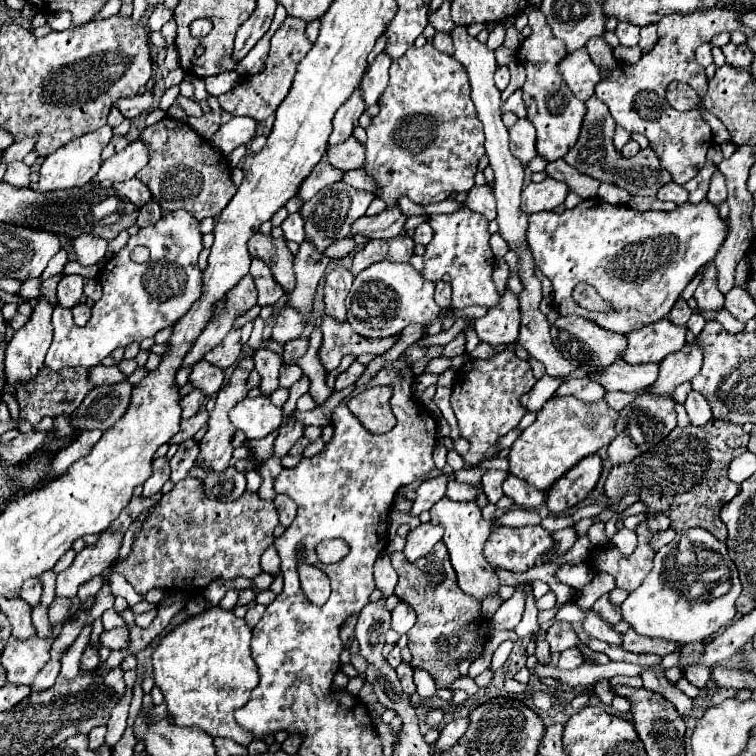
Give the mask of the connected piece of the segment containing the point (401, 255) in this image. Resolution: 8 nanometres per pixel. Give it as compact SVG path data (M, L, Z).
M400 234L390 240L370 240L364 244L356 254L352 262L352 274L356 276L360 270L368 268L374 262L380 260L392 260L392 262L408 262L414 250L414 242L408 234Z

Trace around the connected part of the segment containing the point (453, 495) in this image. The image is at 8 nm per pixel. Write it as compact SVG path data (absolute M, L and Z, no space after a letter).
M450 476L448 490L446 490L446 496L450 496L450 500L476 500L478 494L482 494L482 486L462 484L462 482L456 482L454 476Z

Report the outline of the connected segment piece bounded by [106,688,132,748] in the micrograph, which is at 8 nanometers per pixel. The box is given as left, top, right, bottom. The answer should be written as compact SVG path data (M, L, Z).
M126 688L126 694L122 696L122 700L116 704L114 712L110 714L108 720L108 734L106 734L106 744L110 748L114 748L118 744L118 740L124 734L126 728L126 718L128 718L128 708L130 708L130 700L132 700L132 690Z

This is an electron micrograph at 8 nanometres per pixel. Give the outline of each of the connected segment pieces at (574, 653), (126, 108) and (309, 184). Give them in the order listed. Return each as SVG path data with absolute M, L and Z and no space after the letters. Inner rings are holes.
M568 648L568 650L564 650L564 652L560 654L558 668L562 668L562 670L574 670L574 668L578 668L582 662L584 662L584 660L582 660L580 648Z
M148 90L146 94L138 94L138 96L134 96L134 98L120 98L120 100L116 100L114 104L120 108L120 112L122 112L126 118L136 118L136 116L144 114L146 110L150 110L152 100L154 100L154 94Z
M322 158L322 160L316 164L314 172L310 172L310 176L306 176L306 180L302 182L302 188L298 188L298 194L296 194L296 196L298 196L302 202L306 202L306 200L310 200L310 196L314 196L320 188L326 188L328 184L342 180L342 174L344 174L342 170L330 166L330 164Z

